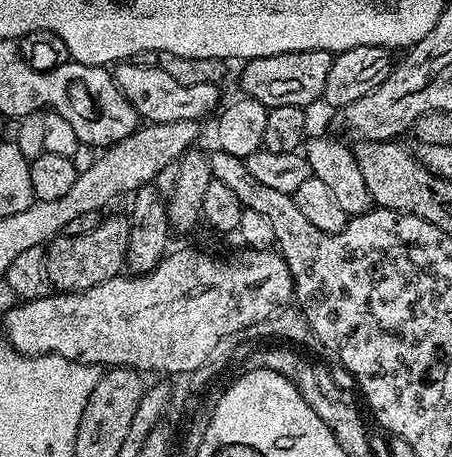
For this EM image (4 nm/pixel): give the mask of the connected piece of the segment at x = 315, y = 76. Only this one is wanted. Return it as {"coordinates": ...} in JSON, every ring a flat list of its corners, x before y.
{"coordinates":[[296,50,248,59,242,65,245,67,241,70,240,93,268,108,283,104,309,108,313,101,321,98,323,84,327,84,327,72,331,72,333,60,334,55,327,50]]}

